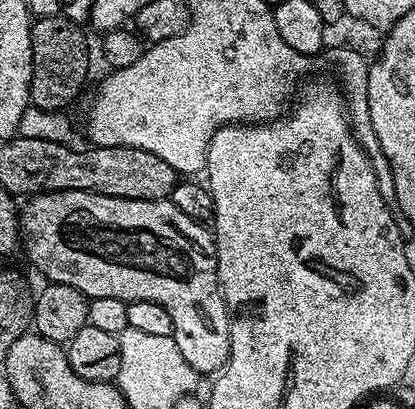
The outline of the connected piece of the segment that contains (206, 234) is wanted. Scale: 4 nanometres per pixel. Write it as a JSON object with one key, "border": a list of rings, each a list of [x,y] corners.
{"border":[[[46,191],[44,195],[32,195],[26,200],[27,208],[21,211],[21,247],[27,250],[27,259],[44,275],[44,280],[61,285],[69,285],[87,296],[88,300],[97,297],[117,297],[127,304],[133,301],[157,301],[157,305],[163,306],[173,317],[173,336],[177,349],[181,349],[181,357],[200,376],[211,377],[223,370],[227,359],[231,355],[231,316],[227,309],[227,302],[223,299],[223,290],[219,287],[219,270],[217,269],[217,257],[215,256],[214,234],[204,224],[193,221],[193,217],[185,217],[177,205],[171,203],[170,198],[157,201],[133,201],[121,197],[109,197],[108,195],[95,195],[92,191]]]}

